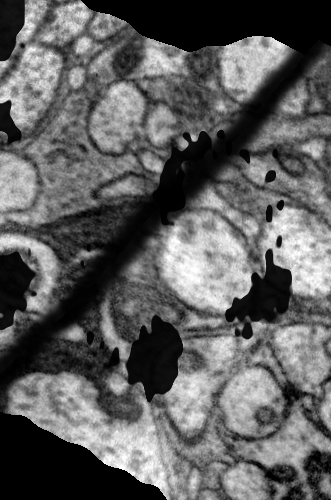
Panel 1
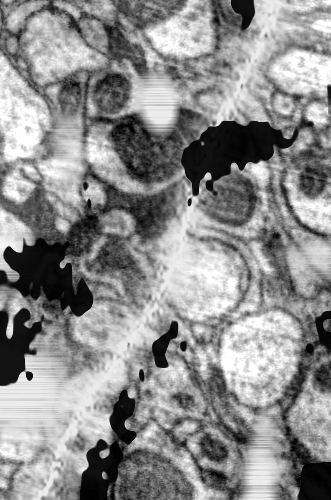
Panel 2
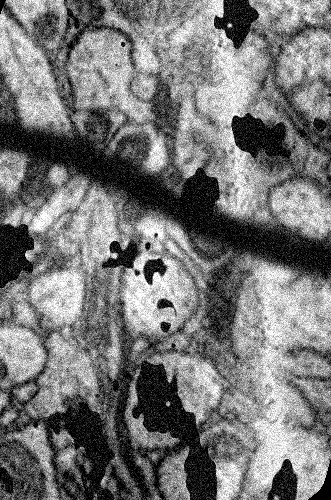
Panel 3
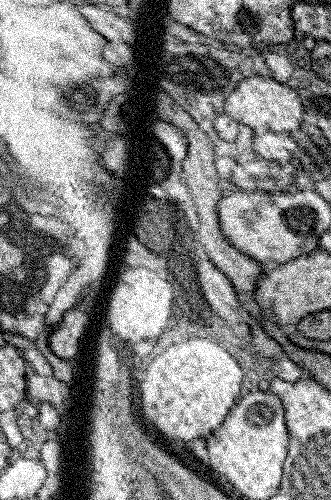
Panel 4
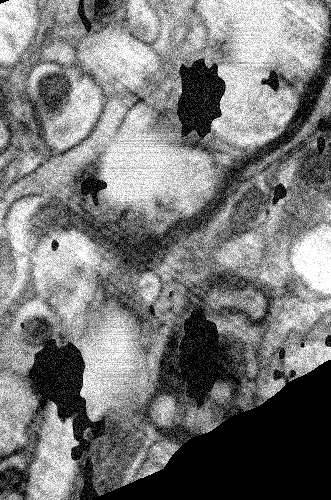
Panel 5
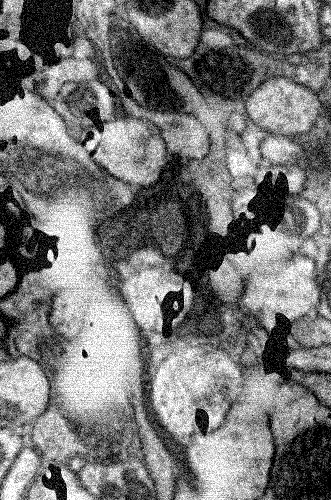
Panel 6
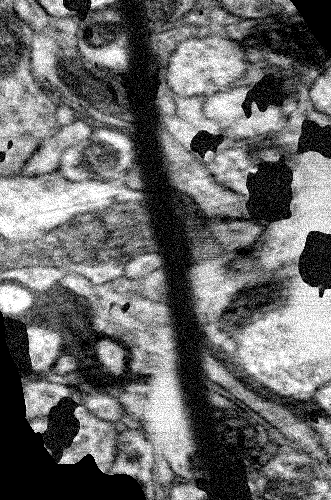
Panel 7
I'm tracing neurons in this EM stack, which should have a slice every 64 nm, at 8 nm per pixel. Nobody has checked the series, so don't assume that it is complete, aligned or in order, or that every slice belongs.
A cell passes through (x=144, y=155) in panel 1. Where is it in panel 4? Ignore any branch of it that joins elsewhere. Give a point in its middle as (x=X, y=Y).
(x=226, y=126)

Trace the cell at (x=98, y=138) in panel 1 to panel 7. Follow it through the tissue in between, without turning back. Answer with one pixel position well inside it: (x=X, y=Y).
(x=198, y=66)

